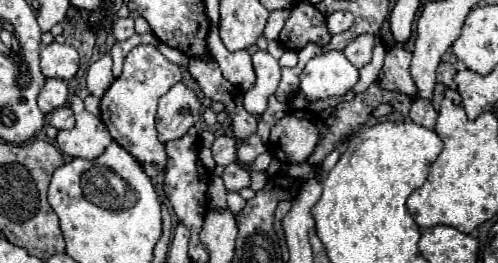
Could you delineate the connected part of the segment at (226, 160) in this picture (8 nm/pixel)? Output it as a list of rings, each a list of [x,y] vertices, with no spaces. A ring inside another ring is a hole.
[[[218,136],[212,146],[216,164],[220,164],[220,166],[232,164],[236,160],[236,144],[238,144],[238,140],[234,136]]]

